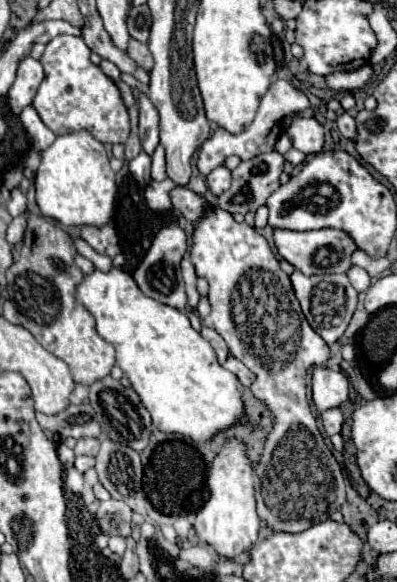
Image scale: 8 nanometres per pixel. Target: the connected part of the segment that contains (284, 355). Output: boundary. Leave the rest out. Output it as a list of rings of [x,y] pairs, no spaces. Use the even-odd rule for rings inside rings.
[[[218,207],[210,209],[206,213],[206,219],[202,219],[202,223],[196,223],[190,259],[196,267],[196,275],[206,277],[210,285],[208,299],[212,311],[202,319],[202,323],[216,329],[224,337],[230,353],[256,375],[250,391],[264,407],[268,407],[274,417],[272,431],[264,443],[262,459],[256,467],[258,515],[262,523],[276,533],[302,533],[310,525],[330,519],[330,515],[346,501],[342,469],[326,447],[318,431],[316,417],[312,415],[306,399],[306,373],[310,367],[326,363],[330,359],[330,349],[302,315],[292,291],[290,277],[280,269],[270,243],[248,223],[236,223],[228,211],[222,211]]]

